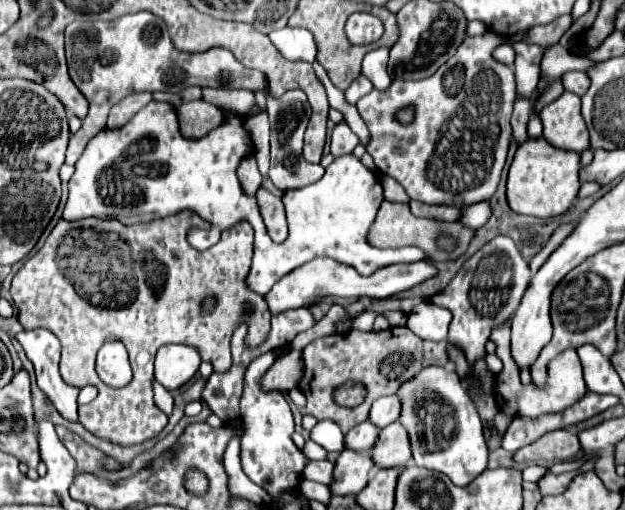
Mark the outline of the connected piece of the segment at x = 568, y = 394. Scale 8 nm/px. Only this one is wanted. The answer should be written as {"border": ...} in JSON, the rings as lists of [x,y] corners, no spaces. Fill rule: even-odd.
{"border":[[[507,320],[505,324],[499,324],[491,332],[491,340],[497,344],[495,354],[503,362],[503,370],[501,370],[501,374],[497,376],[497,382],[495,382],[495,398],[497,398],[499,408],[505,414],[509,414],[509,416],[529,416],[529,418],[537,418],[541,414],[559,412],[559,410],[565,410],[567,406],[575,404],[585,394],[585,390],[587,390],[587,386],[583,382],[583,372],[581,372],[581,362],[579,362],[577,350],[575,348],[567,348],[565,352],[561,352],[559,356],[555,356],[549,362],[549,386],[547,388],[539,390],[533,384],[523,386],[519,382],[519,368],[513,362],[511,352],[509,352],[509,324],[511,324],[511,320]]]}

